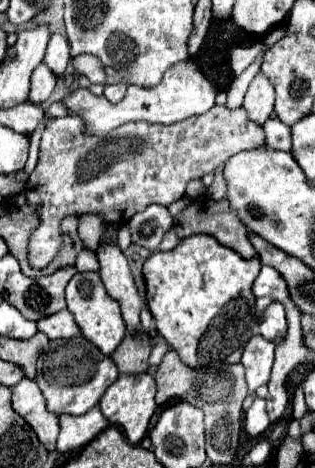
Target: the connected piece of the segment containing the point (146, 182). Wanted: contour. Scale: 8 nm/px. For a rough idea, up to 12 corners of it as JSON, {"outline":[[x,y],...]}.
{"outline":[[243,108],[105,138],[53,120],[25,198],[47,268],[63,216],[125,224],[265,146]]}

